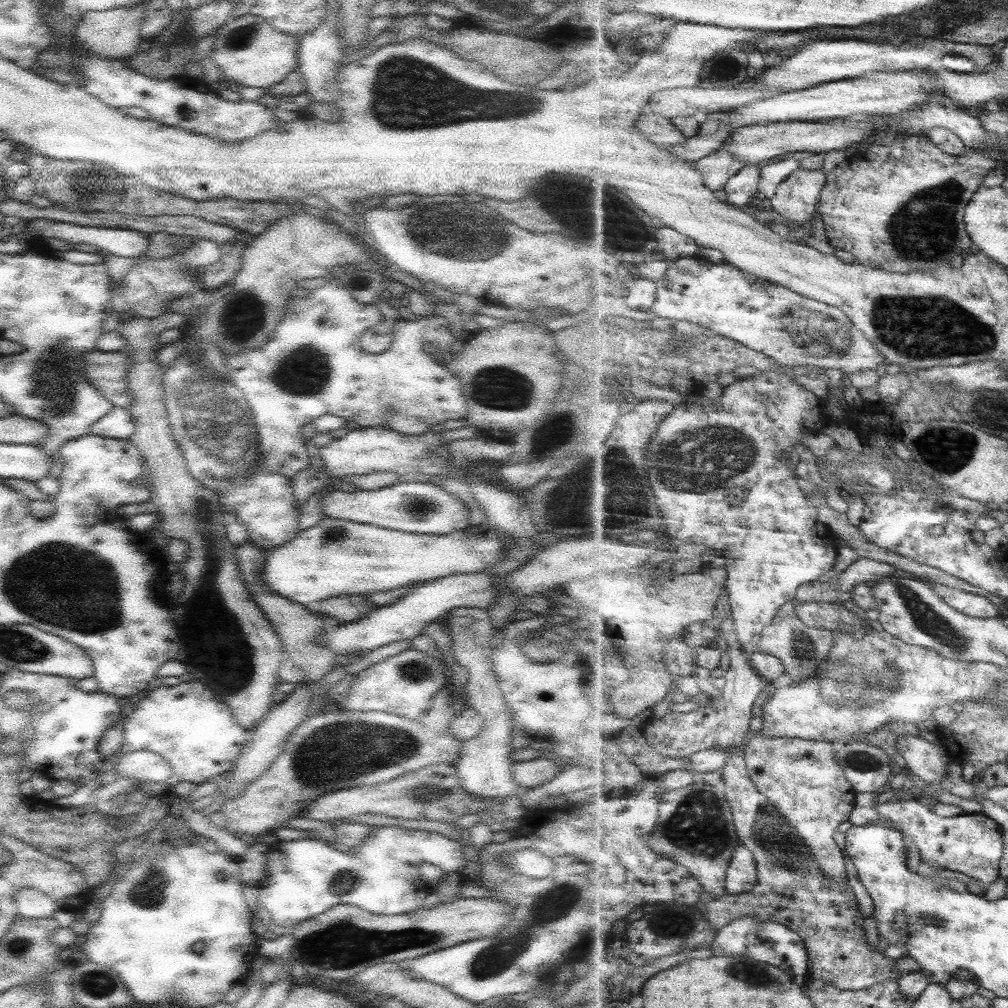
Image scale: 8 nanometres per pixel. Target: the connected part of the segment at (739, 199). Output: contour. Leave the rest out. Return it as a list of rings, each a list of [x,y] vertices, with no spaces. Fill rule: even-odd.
[[[748,165],[725,185],[723,196],[728,203],[738,208],[752,209],[752,198],[759,193],[762,180],[761,165]]]

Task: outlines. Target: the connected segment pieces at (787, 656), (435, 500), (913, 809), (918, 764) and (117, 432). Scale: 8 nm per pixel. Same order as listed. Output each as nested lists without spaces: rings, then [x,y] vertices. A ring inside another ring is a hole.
[[[811,583],[799,588],[795,601],[786,603],[779,610],[779,614],[766,628],[762,636],[753,644],[752,649],[773,654],[782,659],[786,673],[792,678],[790,685],[806,682],[810,678],[820,676],[818,668],[826,661],[831,661],[831,651],[836,639],[832,630],[817,629],[808,626],[797,613],[797,606],[800,603],[818,602],[818,592],[810,592]]]
[[[398,482],[376,490],[344,492],[336,487],[321,496],[325,517],[376,524],[421,535],[447,535],[473,524],[468,505],[457,496],[431,482]]]
[[[924,799],[880,803],[877,808],[883,818],[896,823],[920,850],[924,865],[962,872],[985,885],[1000,880],[1000,862],[1004,858],[1004,828],[986,813],[938,816]]]
[[[901,736],[899,738],[899,754],[907,761],[907,768],[916,776],[920,776],[928,788],[947,777],[949,762],[952,760],[947,746],[936,745],[920,736]]]
[[[115,407],[106,417],[90,428],[89,434],[129,440],[134,432],[136,432],[136,422],[132,419],[130,410]]]

